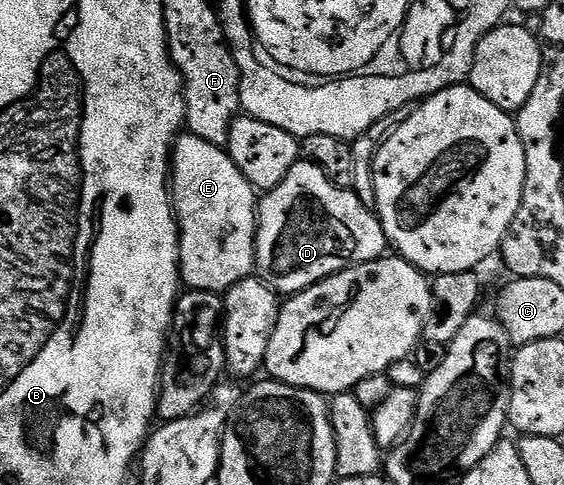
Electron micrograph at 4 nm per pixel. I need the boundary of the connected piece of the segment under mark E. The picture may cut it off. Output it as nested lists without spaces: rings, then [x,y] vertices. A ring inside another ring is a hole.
[[[189,132],[177,137],[170,163],[172,209],[180,226],[180,276],[191,290],[226,292],[244,278],[253,277],[256,268],[256,207],[258,191],[242,176],[238,164],[223,146],[200,139]]]

